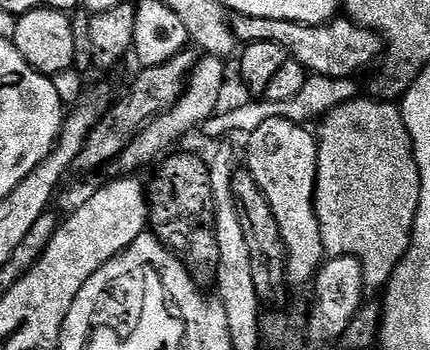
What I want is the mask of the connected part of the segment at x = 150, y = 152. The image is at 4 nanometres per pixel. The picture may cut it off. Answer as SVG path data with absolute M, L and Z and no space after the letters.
M204 57L197 62L192 68L192 74L186 80L184 94L180 96L180 100L172 107L172 110L157 115L143 131L132 138L132 143L121 152L118 158L118 165L124 170L121 172L136 173L143 163L156 158L159 160L169 150L167 147L175 139L182 138L187 131L195 132L204 121L217 113L220 107L218 106L220 94L224 91L224 67L226 67L225 60L215 57Z

